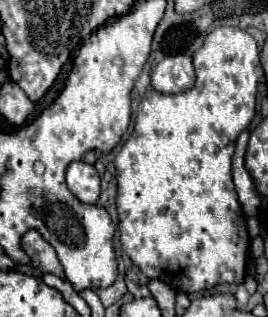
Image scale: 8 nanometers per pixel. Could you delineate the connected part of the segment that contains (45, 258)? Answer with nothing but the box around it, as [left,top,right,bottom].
[21,231,63,277]

